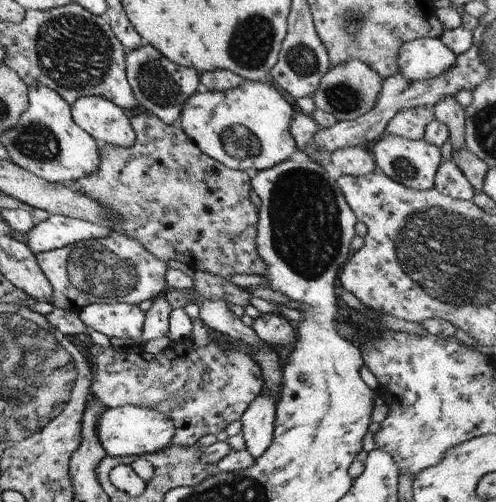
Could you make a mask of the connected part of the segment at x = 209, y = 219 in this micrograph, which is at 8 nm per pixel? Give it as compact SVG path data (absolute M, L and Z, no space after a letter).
M136 113L136 115L132 115L131 125L136 137L136 143L132 144L132 147L114 147L107 144L104 149L101 149L101 160L99 161L96 175L90 175L72 183L72 188L86 193L89 197L96 199L100 205L104 205L106 209L112 209L116 215L120 215L120 223L112 225L112 230L122 233L122 235L126 235L130 239L136 239L156 259L162 259L162 261L180 261L180 263L184 263L184 265L187 265L194 272L200 270L207 271L214 275L219 275L226 280L229 280L232 275L262 275L266 271L266 265L264 265L264 261L260 261L258 251L256 251L256 225L258 224L259 210L250 200L251 172L232 170L222 166L218 161L200 151L189 137L186 136L186 133L182 131L179 122L176 122L174 125L166 125L156 115L147 114Z

